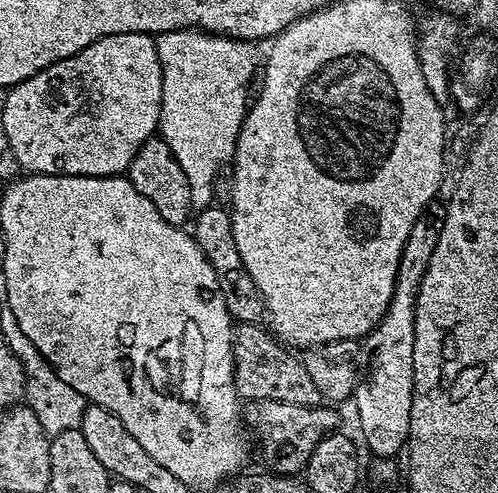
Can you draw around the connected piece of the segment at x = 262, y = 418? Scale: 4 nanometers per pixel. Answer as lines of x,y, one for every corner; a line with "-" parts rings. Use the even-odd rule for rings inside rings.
277,401
247,402
246,425
255,444
256,441
260,444
260,453
268,464
265,466
273,473
299,474
307,466
314,447
318,447
321,439
337,428
336,413
332,409
335,408
283,405

